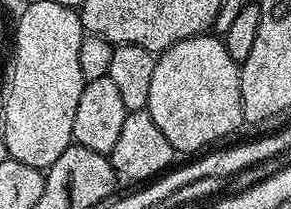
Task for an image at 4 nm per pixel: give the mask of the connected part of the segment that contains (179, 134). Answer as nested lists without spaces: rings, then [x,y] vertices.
[[[214,34],[185,38],[158,53],[153,78],[149,78],[149,102],[145,111],[157,122],[161,134],[169,138],[176,153],[202,153],[244,123],[239,69],[226,43]]]

